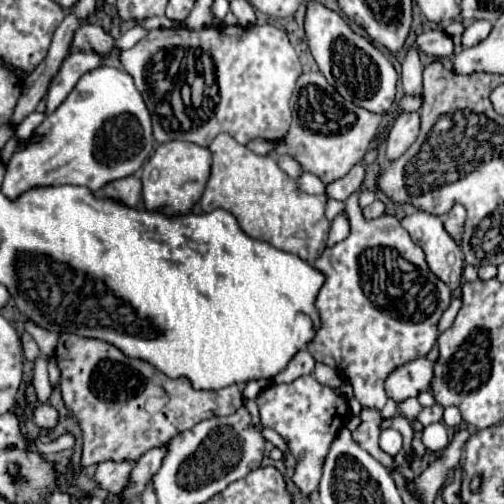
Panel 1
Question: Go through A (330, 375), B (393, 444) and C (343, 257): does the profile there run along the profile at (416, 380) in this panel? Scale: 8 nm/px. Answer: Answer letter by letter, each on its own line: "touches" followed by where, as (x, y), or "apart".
A: apart
B: apart
C: touches (395, 369)

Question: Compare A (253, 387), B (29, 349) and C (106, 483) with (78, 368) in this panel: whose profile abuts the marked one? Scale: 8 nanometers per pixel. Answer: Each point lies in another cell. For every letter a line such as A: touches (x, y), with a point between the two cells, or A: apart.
A: touches (242, 392)
B: apart
C: touches (116, 461)

